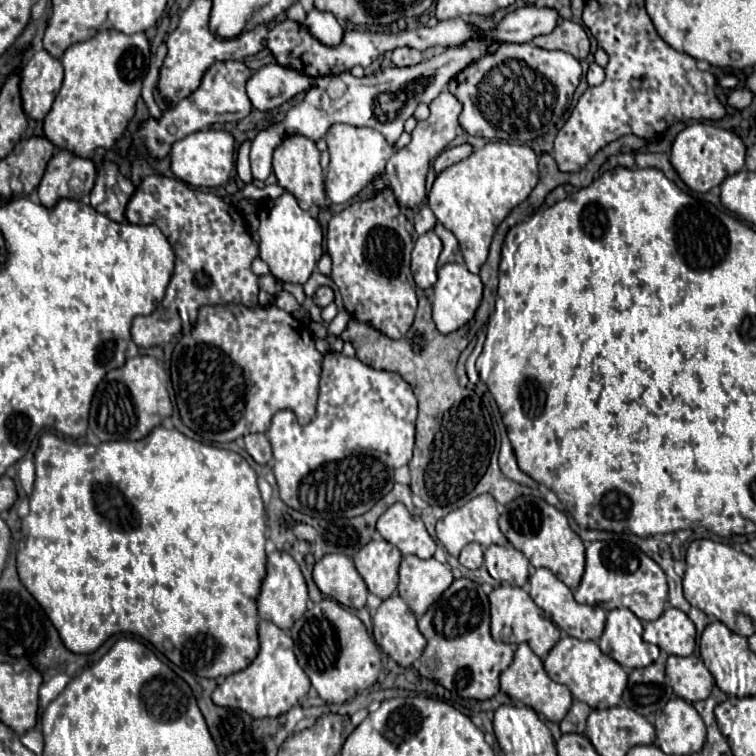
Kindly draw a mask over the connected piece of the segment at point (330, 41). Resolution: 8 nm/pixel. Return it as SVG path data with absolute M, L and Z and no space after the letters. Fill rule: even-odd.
M312 9L304 21L304 25L310 29L310 33L322 41L324 45L338 45L340 37L344 35L344 29L338 25L336 17L326 11Z

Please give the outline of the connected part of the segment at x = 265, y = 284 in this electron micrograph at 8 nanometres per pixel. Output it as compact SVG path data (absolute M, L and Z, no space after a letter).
M271 274L259 277L260 288L275 296L282 290L282 285Z

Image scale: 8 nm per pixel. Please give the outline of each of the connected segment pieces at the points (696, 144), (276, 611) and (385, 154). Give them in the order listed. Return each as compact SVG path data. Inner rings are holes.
M694 123L680 131L672 143L670 163L678 171L680 179L696 193L706 193L712 187L720 185L726 177L742 171L746 157L746 145L736 133L726 129L708 125L708 123Z
M274 551L268 555L266 563L266 577L260 587L260 595L256 599L258 603L258 615L260 619L276 623L280 629L290 629L306 611L308 603L308 591L306 591L306 581L304 575L298 567L298 563L284 551Z
M332 125L326 133L330 165L326 171L326 195L332 203L346 203L356 197L366 185L376 177L384 177L384 167L388 157L392 157L394 147L376 129L356 129L350 125Z

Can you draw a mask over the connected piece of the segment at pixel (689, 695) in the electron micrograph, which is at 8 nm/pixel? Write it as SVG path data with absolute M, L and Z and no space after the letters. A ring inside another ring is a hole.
M670 655L666 663L666 677L674 693L690 703L702 701L714 687L714 677L700 657L676 657Z

